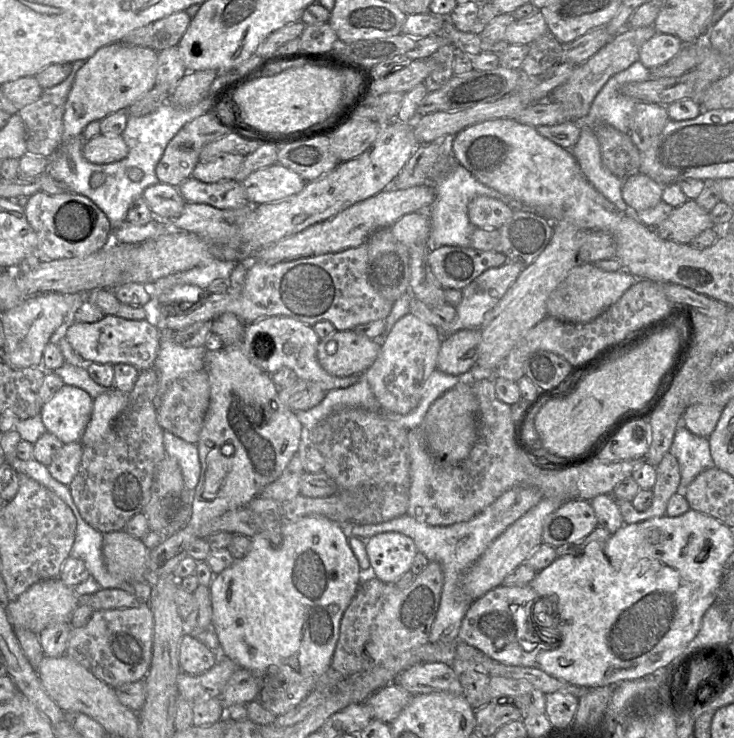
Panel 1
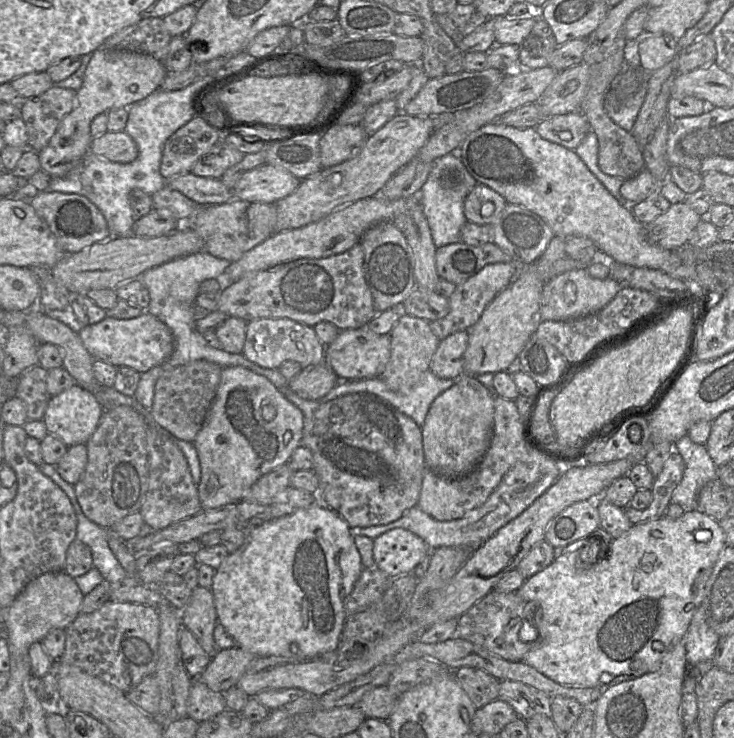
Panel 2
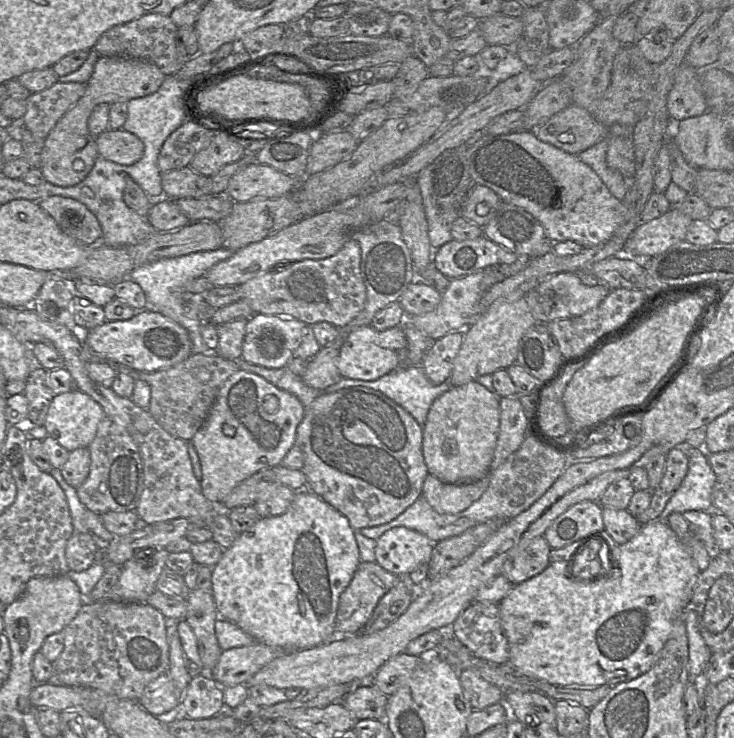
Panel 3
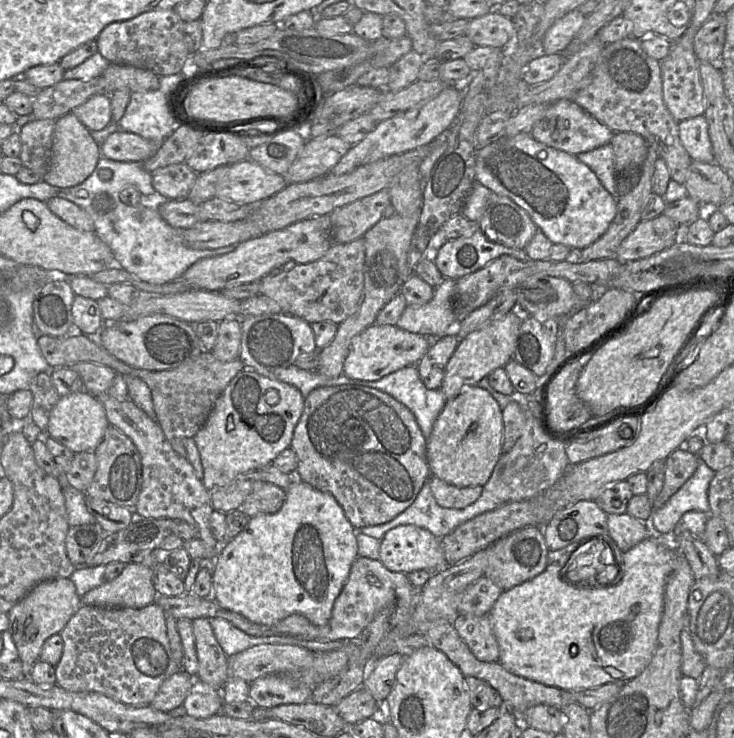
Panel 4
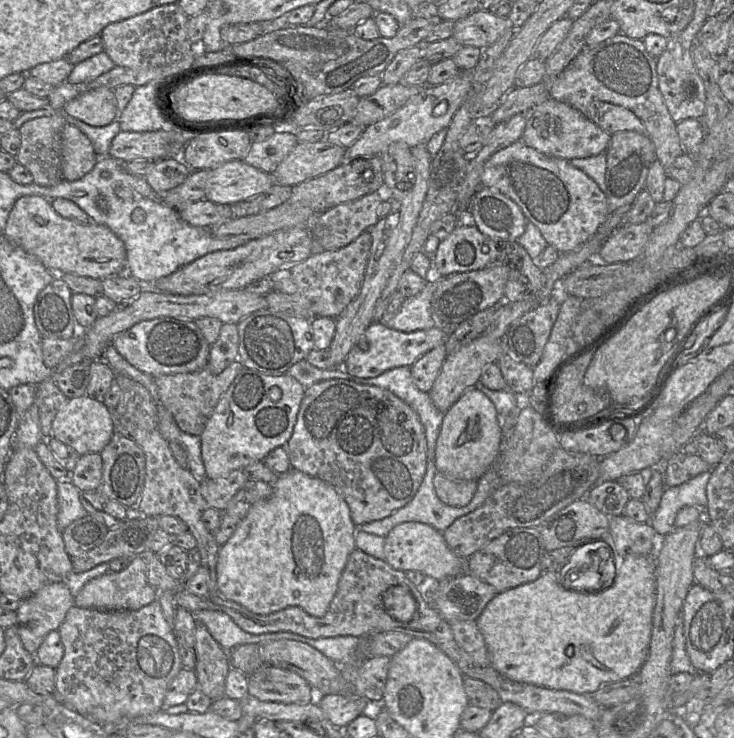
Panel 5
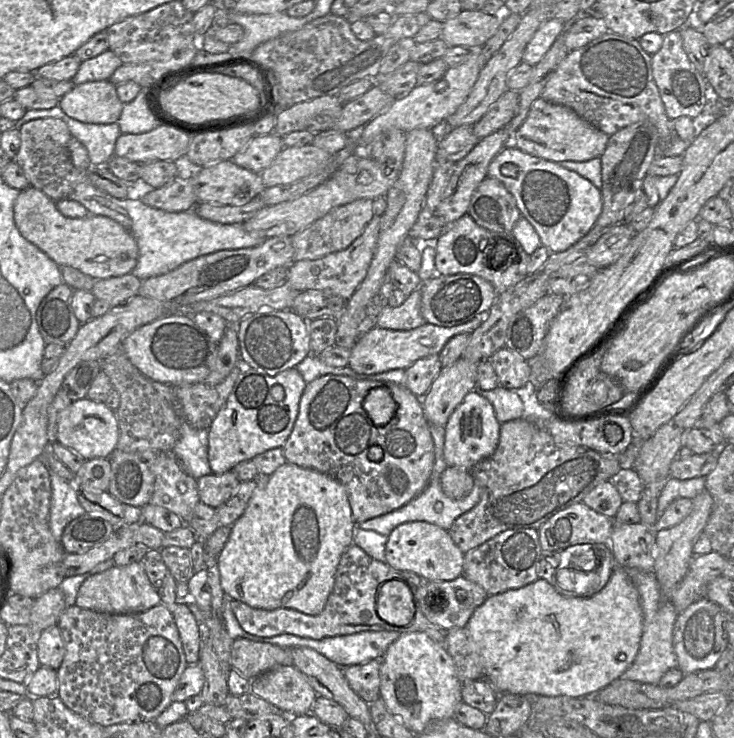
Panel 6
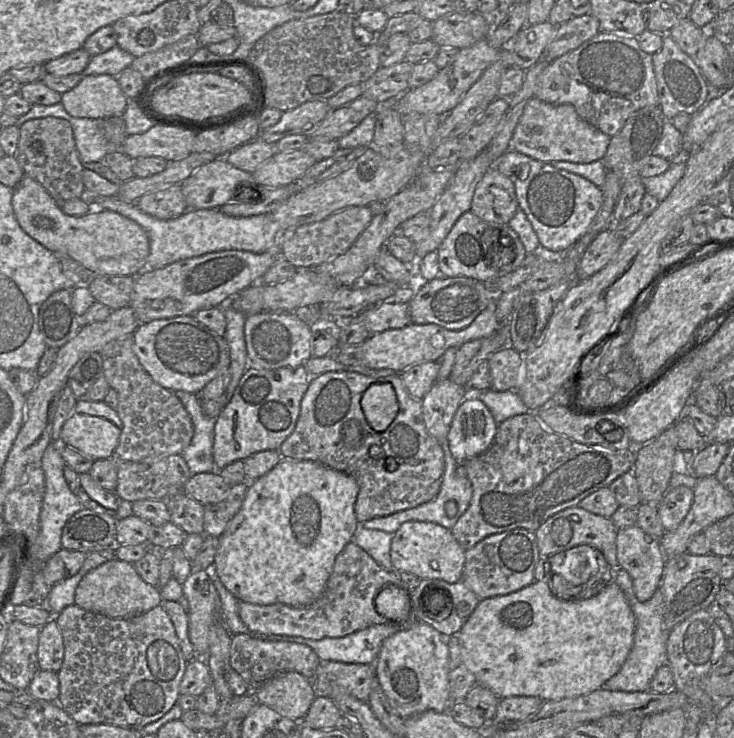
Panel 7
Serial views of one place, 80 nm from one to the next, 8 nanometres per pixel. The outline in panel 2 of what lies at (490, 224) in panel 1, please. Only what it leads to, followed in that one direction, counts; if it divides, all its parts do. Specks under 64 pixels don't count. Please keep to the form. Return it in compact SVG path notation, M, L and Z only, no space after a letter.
M477 183L464 201L464 215L468 222L474 224L494 225L507 205L500 194Z

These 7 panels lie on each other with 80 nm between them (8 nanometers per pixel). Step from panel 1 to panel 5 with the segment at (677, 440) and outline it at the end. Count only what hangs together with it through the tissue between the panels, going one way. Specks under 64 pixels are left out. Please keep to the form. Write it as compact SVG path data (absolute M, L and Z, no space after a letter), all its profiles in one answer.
M711 470L675 487L666 487L659 506L650 517L650 524L658 534L658 542L674 528L677 513L684 507L696 507L705 511L708 505L706 488L711 477Z

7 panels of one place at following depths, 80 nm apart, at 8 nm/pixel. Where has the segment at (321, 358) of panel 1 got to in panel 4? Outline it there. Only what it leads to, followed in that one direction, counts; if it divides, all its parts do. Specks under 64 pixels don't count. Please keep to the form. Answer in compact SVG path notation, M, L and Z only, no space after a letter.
M372 324L352 338L343 363L343 374L349 378L374 381L401 368L416 365L430 347L432 339L408 332L396 325Z

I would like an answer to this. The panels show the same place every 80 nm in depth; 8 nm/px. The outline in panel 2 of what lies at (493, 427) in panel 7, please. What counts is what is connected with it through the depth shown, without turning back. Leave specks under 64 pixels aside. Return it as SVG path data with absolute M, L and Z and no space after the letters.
M463 374L432 402L421 426L426 468L446 478L460 478L475 469L487 452L494 427L494 392L482 385L476 376Z

